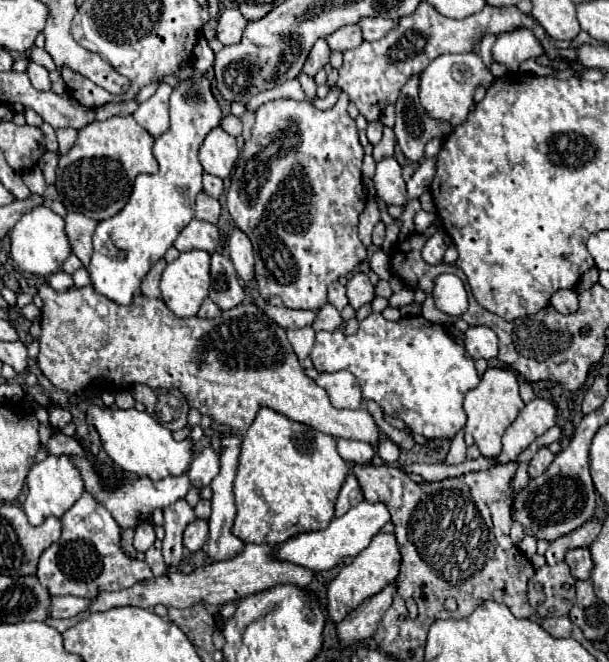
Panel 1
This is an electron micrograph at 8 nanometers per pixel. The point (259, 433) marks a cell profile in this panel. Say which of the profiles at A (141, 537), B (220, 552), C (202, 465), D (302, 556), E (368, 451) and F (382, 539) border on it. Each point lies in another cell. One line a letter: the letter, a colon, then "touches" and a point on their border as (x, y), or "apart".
A: apart
B: touches (233, 493)
C: apart
D: touches (306, 531)
E: touches (340, 454)
F: apart

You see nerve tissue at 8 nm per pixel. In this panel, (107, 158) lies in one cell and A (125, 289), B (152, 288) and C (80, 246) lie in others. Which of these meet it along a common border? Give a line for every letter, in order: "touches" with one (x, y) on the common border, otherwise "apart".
A: touches (134, 182)
B: apart
C: touches (84, 215)

